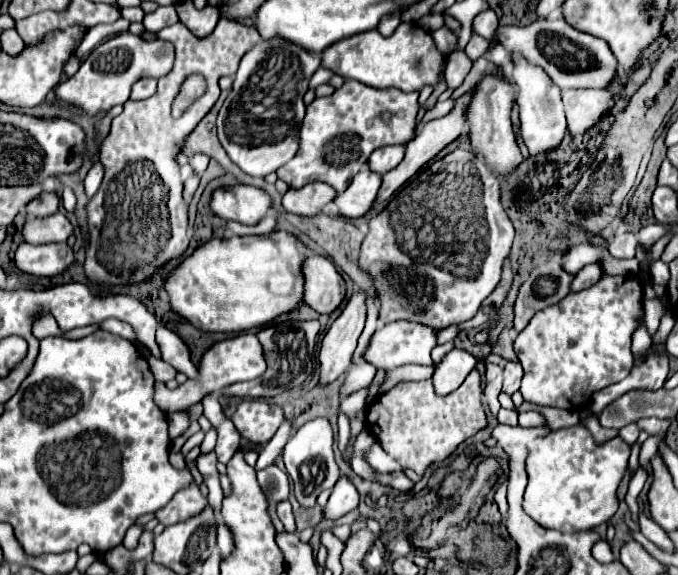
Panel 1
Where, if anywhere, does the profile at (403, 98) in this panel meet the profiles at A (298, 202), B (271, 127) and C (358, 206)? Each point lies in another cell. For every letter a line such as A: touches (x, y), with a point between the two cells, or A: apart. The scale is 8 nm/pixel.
A: touches (316, 181)
B: touches (299, 142)
C: touches (351, 178)

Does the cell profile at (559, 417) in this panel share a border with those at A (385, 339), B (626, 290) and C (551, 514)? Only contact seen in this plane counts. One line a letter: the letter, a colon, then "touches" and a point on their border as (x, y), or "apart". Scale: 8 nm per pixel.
A: apart
B: touches (550, 406)
C: touches (566, 427)

